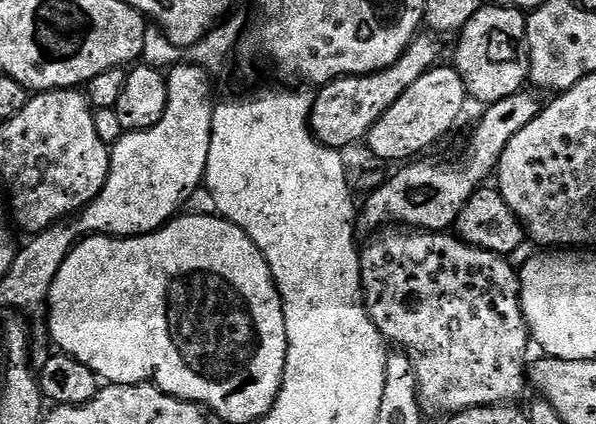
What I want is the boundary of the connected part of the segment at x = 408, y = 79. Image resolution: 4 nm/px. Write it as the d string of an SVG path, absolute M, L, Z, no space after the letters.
M434 36L422 37L415 37L409 48L402 53L400 60L388 67L387 70L378 70L375 74L365 74L353 78L335 78L334 81L327 82L313 95L314 106L310 110L310 128L319 142L323 142L328 148L339 152L345 151L345 146L354 146L358 141L361 143L388 108L392 107L396 100L400 100L400 96L404 96L404 92L408 92L408 88L412 88L412 84L416 84L416 80L420 80L420 76L424 76L439 65L438 57L442 54L441 48L438 47L439 39Z

